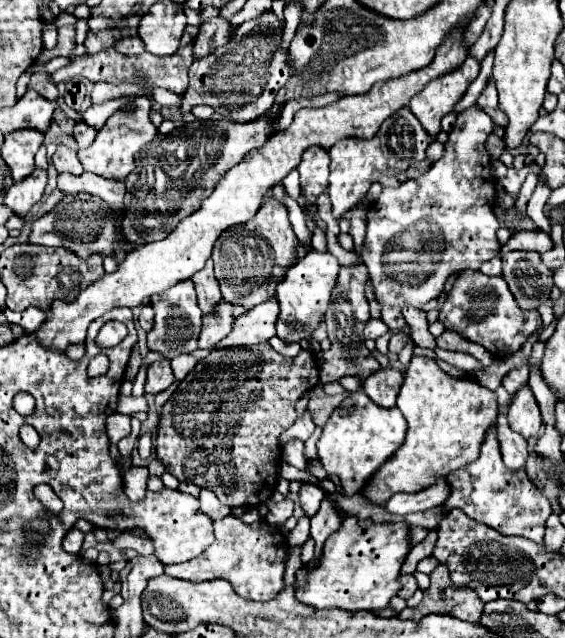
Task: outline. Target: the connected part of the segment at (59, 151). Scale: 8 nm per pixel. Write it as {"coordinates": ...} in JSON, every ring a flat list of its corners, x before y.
{"coordinates":[[60,144,56,148,56,152,52,156,52,162,54,162,54,166,56,166,58,172,70,172,70,174,82,174,84,172,84,168,82,168,76,152,70,150,64,144]]}

